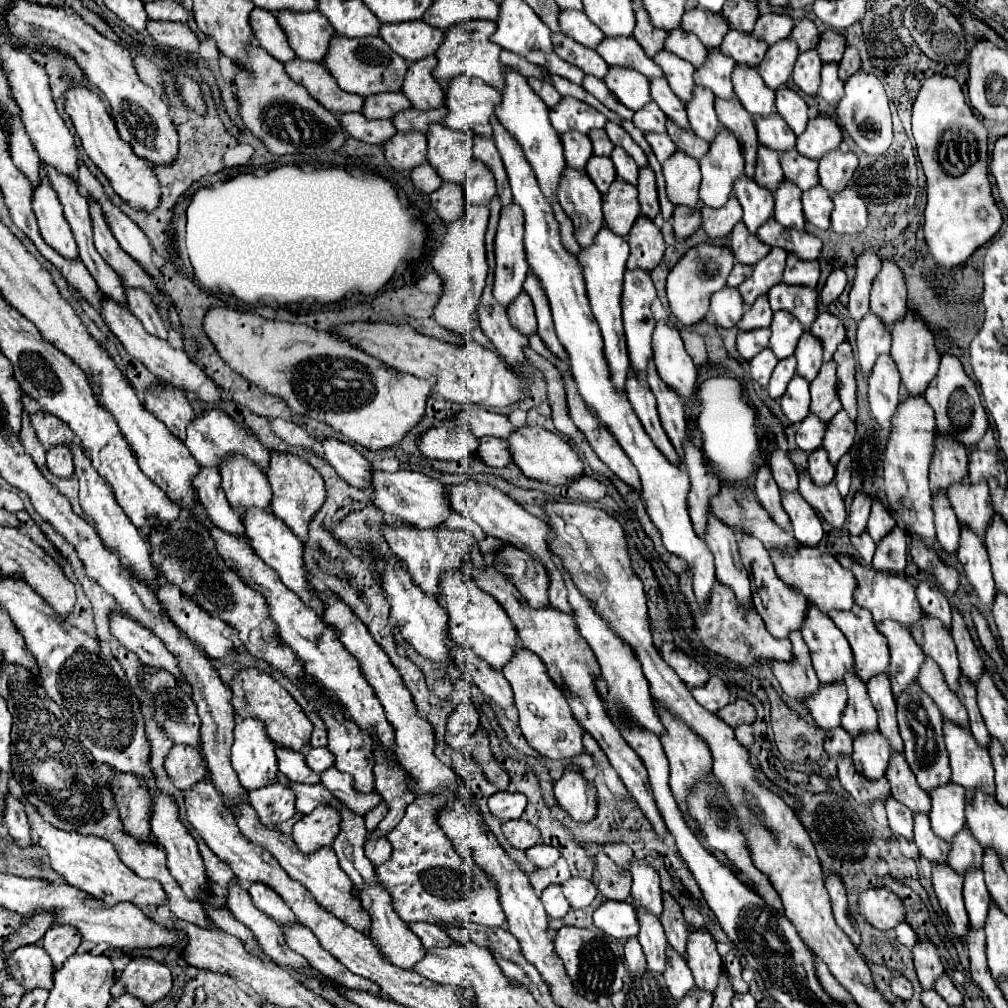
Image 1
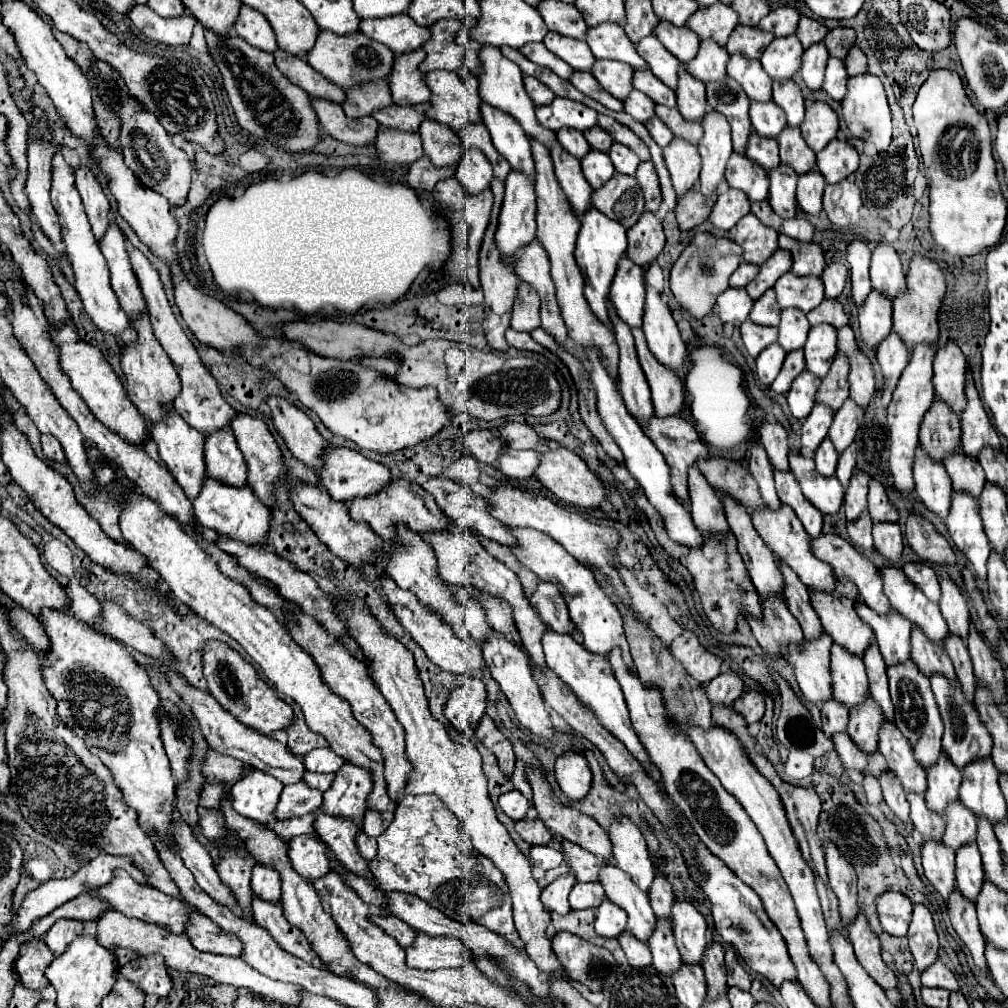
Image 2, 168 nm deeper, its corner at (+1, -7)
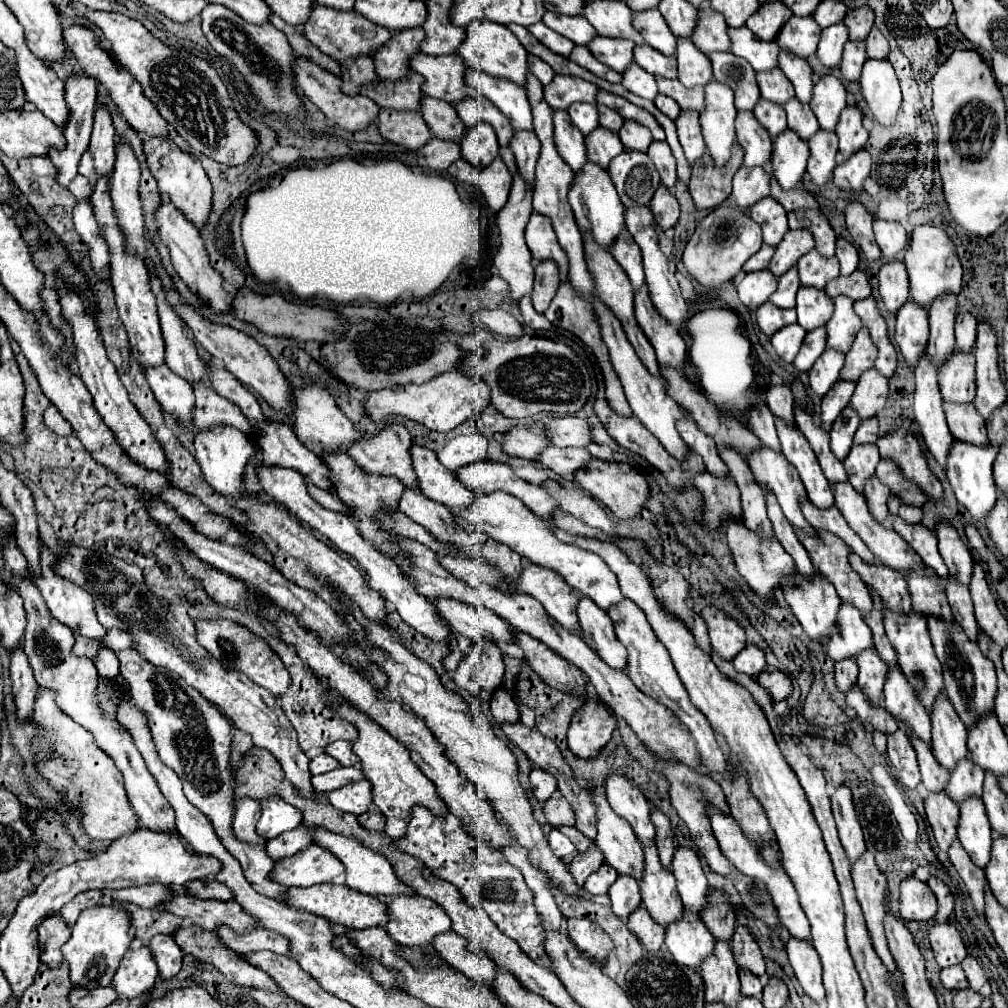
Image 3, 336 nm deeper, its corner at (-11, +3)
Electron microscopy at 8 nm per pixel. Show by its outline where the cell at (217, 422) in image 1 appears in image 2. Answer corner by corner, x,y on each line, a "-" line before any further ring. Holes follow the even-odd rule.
130,249
128,251
130,255
130,263
132,263
132,269
140,281
140,287
142,287
142,295
146,299
146,305
148,305
148,313
150,313
150,323
154,327
154,335
156,339
160,341
162,349
168,353
168,357
172,359
178,375
180,375
180,381
182,381
182,391
178,395
178,399
174,401
174,409
180,413
180,417
194,429
198,429
202,435
212,435
214,431
222,431
222,429
232,429
232,419
238,415
236,409
232,409
224,397
220,395
220,389
218,389
218,383
216,379
210,375
210,371
204,367
204,363
200,361
192,341
186,337
186,333
182,331
182,327
178,325
176,317
172,315
172,309
170,309
170,303
166,299
166,293
164,293
164,287
162,287
162,281
160,281
160,275
158,271
152,267
152,263
144,257
142,251
138,249

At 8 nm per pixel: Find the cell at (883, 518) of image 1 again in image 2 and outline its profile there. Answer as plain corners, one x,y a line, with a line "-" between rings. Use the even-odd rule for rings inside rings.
870,481
870,493
868,493
868,511
874,523
896,523
898,521
898,511
888,503
886,491
882,483

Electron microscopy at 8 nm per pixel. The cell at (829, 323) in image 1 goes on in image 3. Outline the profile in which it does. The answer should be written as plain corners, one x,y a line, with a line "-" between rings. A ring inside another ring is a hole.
856,269
856,271
854,271
852,275
848,275
848,277
840,275
836,281
830,281
826,293
828,293
830,297
848,295
848,297
852,297
854,301
858,301
858,299
868,297
868,295
872,293
872,285
870,285
868,275
866,275
862,269

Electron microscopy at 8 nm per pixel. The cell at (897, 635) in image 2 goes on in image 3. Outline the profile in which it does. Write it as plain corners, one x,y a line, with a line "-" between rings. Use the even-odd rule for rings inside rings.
850,551
848,561
850,561
852,569
856,569
860,573
866,587
870,591
876,591
890,609
894,609
894,611
912,609
910,593
906,589
906,579
900,571
888,569
888,565
880,565
880,563
868,565
866,561
860,561
860,557
856,557
856,553
852,553
852,551

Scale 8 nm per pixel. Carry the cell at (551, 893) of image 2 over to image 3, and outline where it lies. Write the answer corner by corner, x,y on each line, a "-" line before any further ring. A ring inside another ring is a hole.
594,843
588,851
578,853
578,855
572,859
572,863
570,863
570,873
574,875
574,879
576,879
578,885
584,885
586,877
588,877
594,869
598,869
602,863
604,863
604,855
600,853
600,849
596,849
596,843

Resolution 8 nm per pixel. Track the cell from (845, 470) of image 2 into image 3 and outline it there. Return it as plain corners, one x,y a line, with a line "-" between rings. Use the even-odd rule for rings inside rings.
868,417
868,421
862,421
862,425
858,427
856,435
854,435
854,443
874,443
878,439
878,419
876,417

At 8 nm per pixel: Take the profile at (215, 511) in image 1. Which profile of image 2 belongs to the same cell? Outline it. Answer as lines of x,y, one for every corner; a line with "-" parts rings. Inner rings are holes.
170,409
166,421
152,425
152,437
158,445
160,459
164,461
168,471
174,475
176,483
180,483
180,487
184,489
188,499
196,499
196,495
200,495
200,487
204,487
204,479
206,479
204,435
200,431
188,427
188,423
184,423
184,419
180,419
180,415

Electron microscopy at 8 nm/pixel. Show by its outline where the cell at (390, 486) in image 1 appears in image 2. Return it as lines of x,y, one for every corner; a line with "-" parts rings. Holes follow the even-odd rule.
330,447
326,455
326,467
318,473
320,483
326,487
332,499
342,501
342,503
352,503
352,499
364,499
368,495
376,495
380,487
388,487
392,479
396,479
388,467
374,463
366,457
362,457
358,451
350,451
346,447

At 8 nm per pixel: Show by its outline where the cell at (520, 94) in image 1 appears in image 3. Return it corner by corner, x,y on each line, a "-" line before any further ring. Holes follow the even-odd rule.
472,21
472,25
466,25
466,39
460,43
456,53
472,69
482,67
492,77
504,77
518,85
526,83
526,73
528,73
526,55
528,53
520,45
520,41
510,33
510,29
504,25
496,25
494,21

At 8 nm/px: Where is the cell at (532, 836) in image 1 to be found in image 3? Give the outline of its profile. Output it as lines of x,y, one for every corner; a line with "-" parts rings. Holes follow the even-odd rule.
558,791
544,803
544,815
552,827
560,827
560,825
574,827
576,823
576,815
572,807
568,805
568,801
564,801
564,797

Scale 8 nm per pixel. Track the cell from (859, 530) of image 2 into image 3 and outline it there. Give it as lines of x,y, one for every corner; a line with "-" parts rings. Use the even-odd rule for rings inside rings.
870,477
870,479
864,483
864,495
866,495
866,499
868,499
868,505
870,505
872,515
874,515
880,523
886,521
886,517
888,517
886,501
888,501
888,495
890,495
888,485
884,485
878,477

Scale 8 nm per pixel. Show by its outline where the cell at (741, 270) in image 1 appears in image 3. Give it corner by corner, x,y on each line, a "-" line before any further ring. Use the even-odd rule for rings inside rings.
762,245
760,251
756,255
752,255
746,263
744,263
744,271
750,273
750,271
762,271
768,267
770,259
774,255
774,247
772,245

